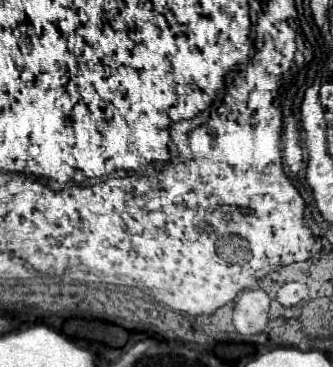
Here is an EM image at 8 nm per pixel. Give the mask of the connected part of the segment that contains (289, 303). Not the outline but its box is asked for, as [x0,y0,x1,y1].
[277,283,309,307]

